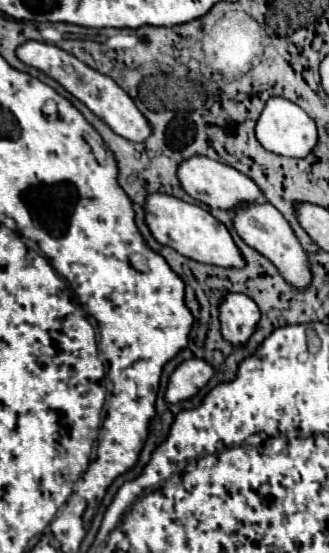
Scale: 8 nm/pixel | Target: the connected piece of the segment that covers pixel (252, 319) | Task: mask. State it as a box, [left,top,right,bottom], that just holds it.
[219,292,259,344]

